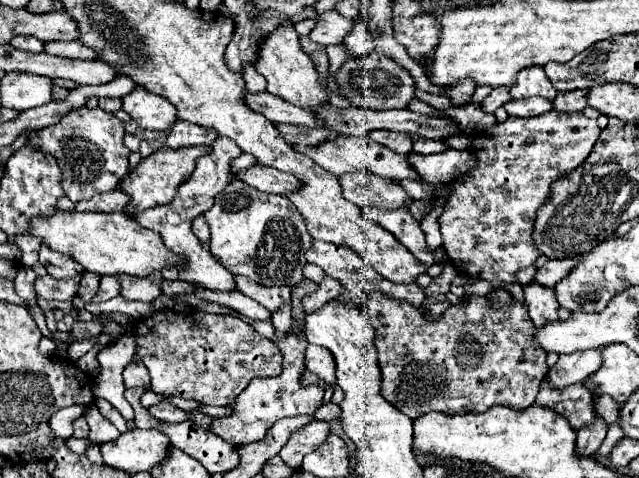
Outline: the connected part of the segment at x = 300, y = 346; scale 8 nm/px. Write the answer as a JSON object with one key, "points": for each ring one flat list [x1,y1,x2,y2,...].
{"points":[[290,330,290,334,278,342,278,348,282,352,282,374,278,378,256,378,248,384,248,388,236,398,232,404,234,414,228,418,216,418,210,426,210,432,220,436,232,446,242,446,250,442,258,442,266,436,266,432,272,428,274,422,286,418,286,416,302,416,302,414,314,414,316,408,322,404,324,388,320,386,300,386,300,376,304,372,304,350,308,342,304,334,296,334]]}

